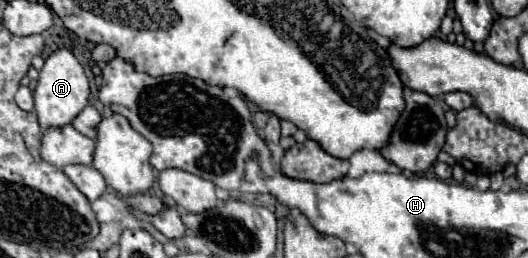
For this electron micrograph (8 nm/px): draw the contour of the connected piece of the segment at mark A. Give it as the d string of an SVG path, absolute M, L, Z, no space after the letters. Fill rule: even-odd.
M66 48L56 50L44 62L44 68L40 70L40 78L34 88L34 110L38 116L40 128L48 130L54 126L70 124L76 118L76 114L80 114L80 110L84 110L84 106L88 104L88 94L90 94L88 78L84 74L84 68L80 66L80 62Z

